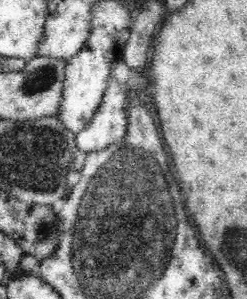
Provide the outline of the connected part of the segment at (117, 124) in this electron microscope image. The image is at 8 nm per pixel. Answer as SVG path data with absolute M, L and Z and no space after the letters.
M122 55L116 56L111 61L107 87L101 103L95 110L95 115L91 118L86 129L76 135L77 153L72 163L73 169L81 172L85 167L85 161L87 161L89 153L100 152L103 148L117 141L127 131L127 122L124 119L124 91L127 87L135 87L135 90L139 91L140 94L145 85L143 83L148 85L148 76L145 72L133 70L129 65L128 67L123 67Z

